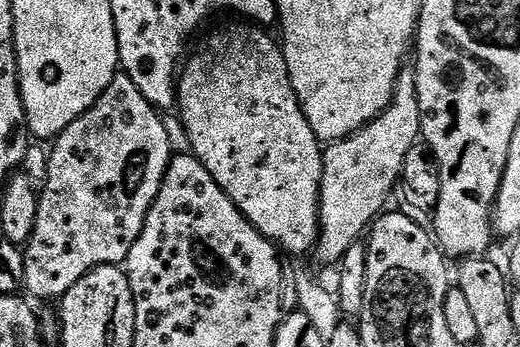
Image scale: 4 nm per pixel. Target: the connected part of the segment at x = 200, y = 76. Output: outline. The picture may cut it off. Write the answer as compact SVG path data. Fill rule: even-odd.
M255 24L243 25L247 26L227 26L209 35L207 47L186 59L177 78L177 113L189 132L191 153L237 209L286 253L308 253L314 251L319 241L323 150L319 137L309 128L297 92L293 92L282 45L263 31L266 29Z

